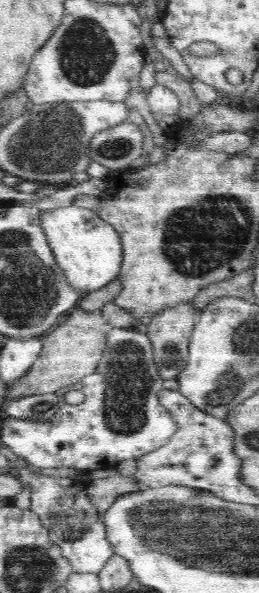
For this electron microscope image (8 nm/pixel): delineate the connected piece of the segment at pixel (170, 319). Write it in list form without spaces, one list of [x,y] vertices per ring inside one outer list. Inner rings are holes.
[[[186,300],[176,307],[155,314],[151,317],[150,324],[147,325],[148,332],[146,335],[152,345],[156,368],[160,377],[165,381],[178,378],[178,375],[184,370],[189,355],[189,340],[194,327],[197,325],[197,316],[197,311],[191,305],[190,300]]]

